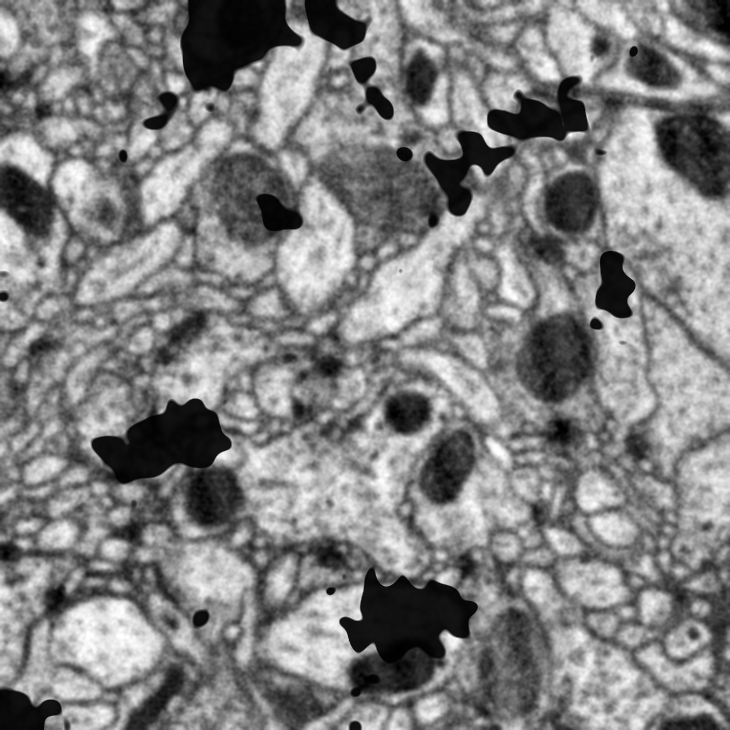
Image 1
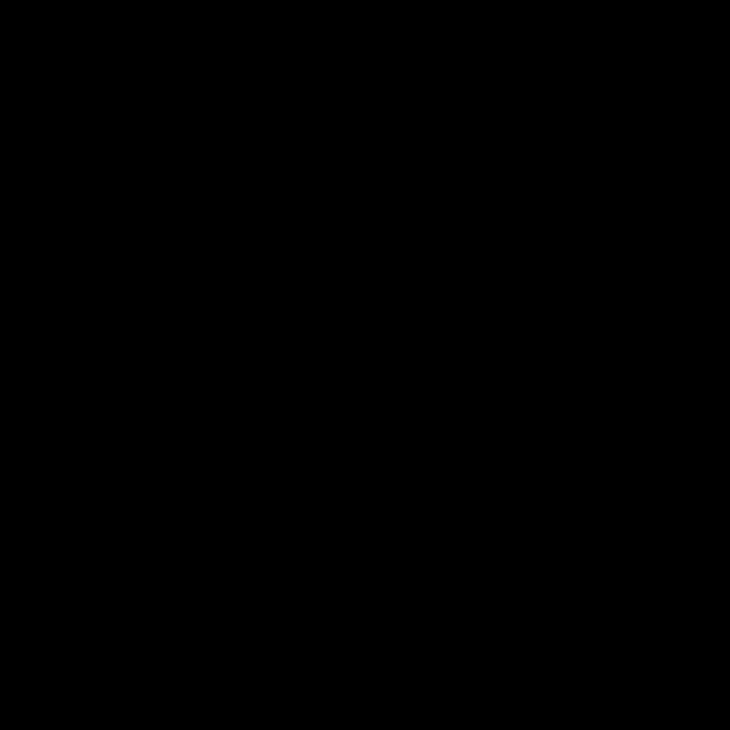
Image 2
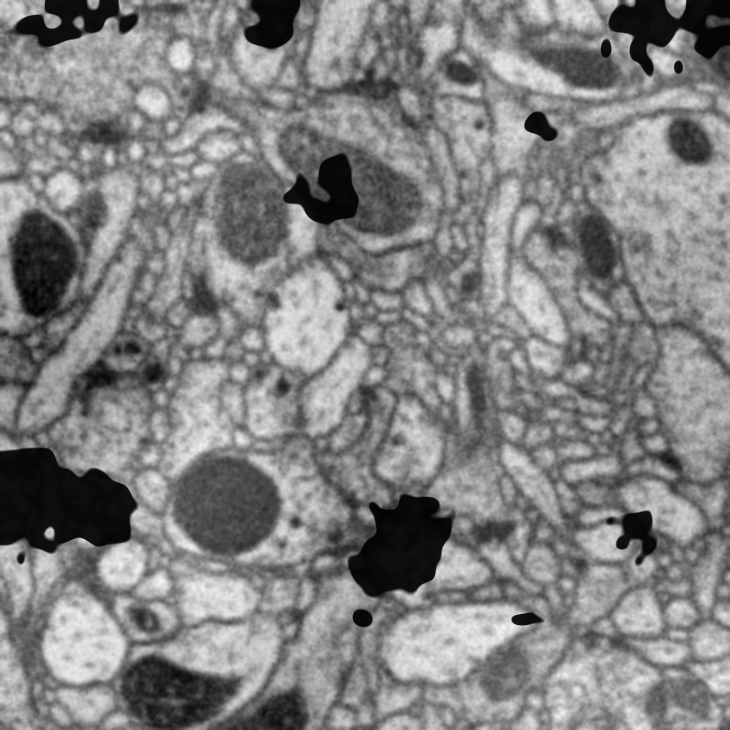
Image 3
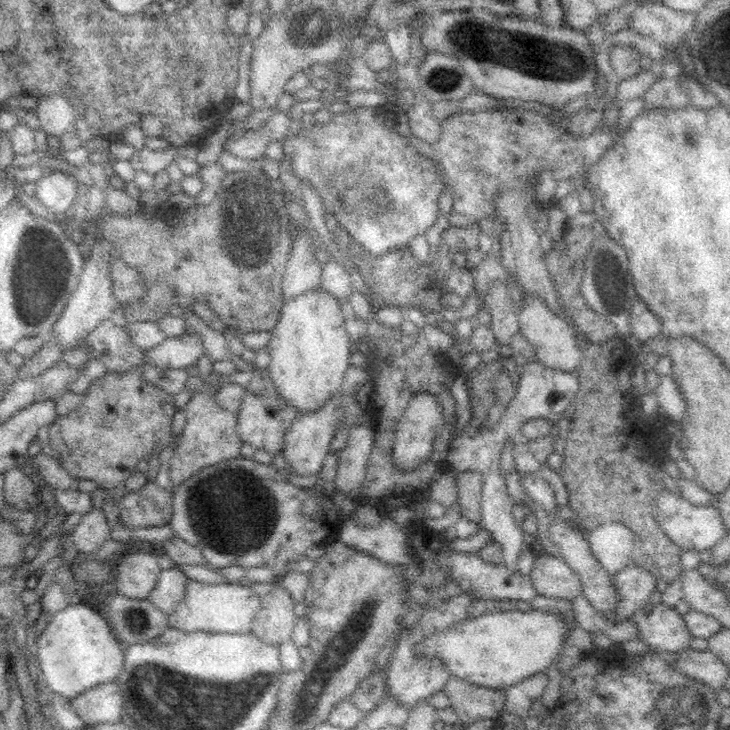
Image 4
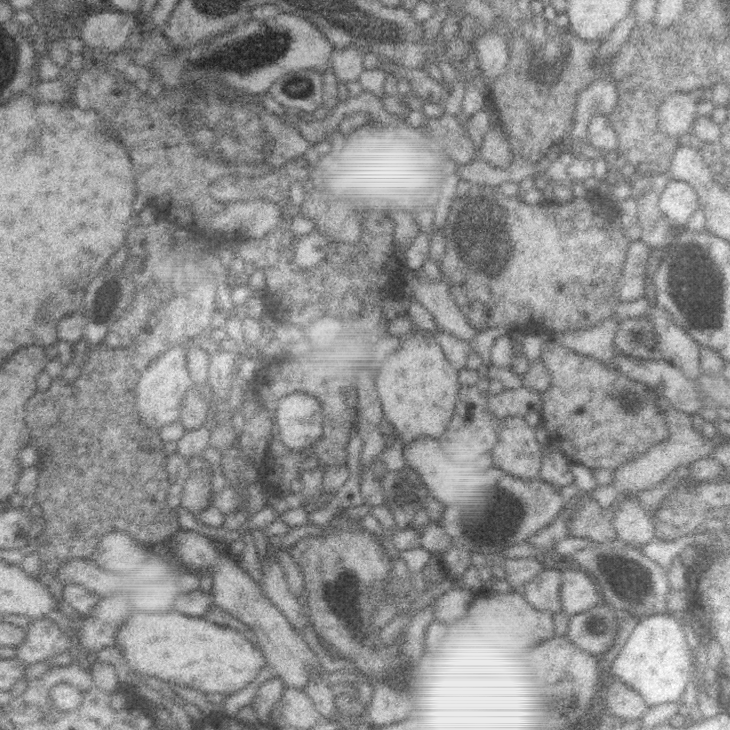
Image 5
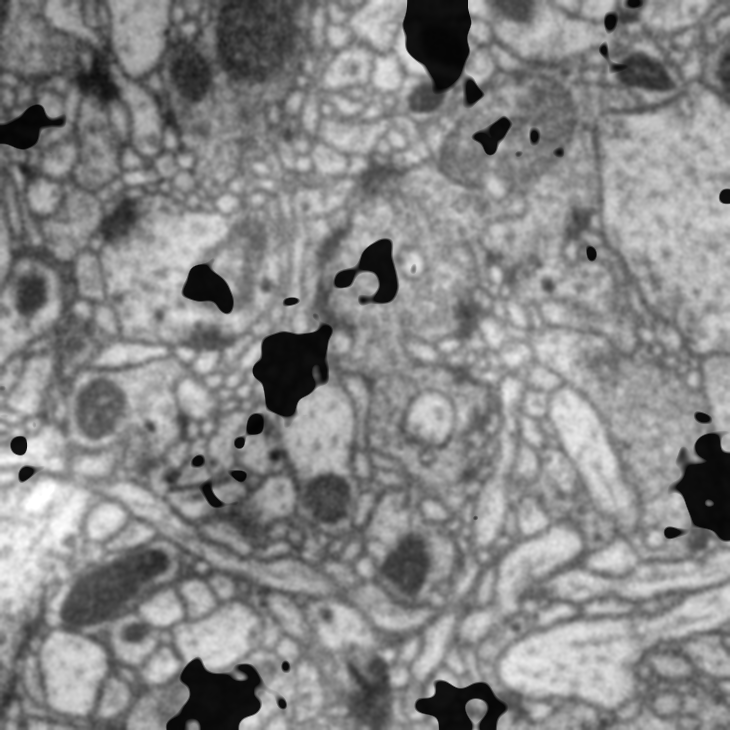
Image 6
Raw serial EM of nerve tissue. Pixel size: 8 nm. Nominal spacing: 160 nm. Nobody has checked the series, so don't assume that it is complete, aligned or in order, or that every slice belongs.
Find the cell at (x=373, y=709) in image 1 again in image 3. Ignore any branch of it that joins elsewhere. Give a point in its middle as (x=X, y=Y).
(x=392, y=698)

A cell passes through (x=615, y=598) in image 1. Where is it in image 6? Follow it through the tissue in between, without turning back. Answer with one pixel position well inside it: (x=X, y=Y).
(x=708, y=654)

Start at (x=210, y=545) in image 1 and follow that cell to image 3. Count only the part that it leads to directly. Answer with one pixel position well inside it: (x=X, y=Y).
(x=201, y=597)

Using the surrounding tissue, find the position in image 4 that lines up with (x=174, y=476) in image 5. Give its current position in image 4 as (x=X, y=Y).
(x=555, y=476)

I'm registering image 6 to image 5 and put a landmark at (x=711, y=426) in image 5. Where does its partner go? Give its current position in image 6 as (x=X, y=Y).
(x=18, y=426)

